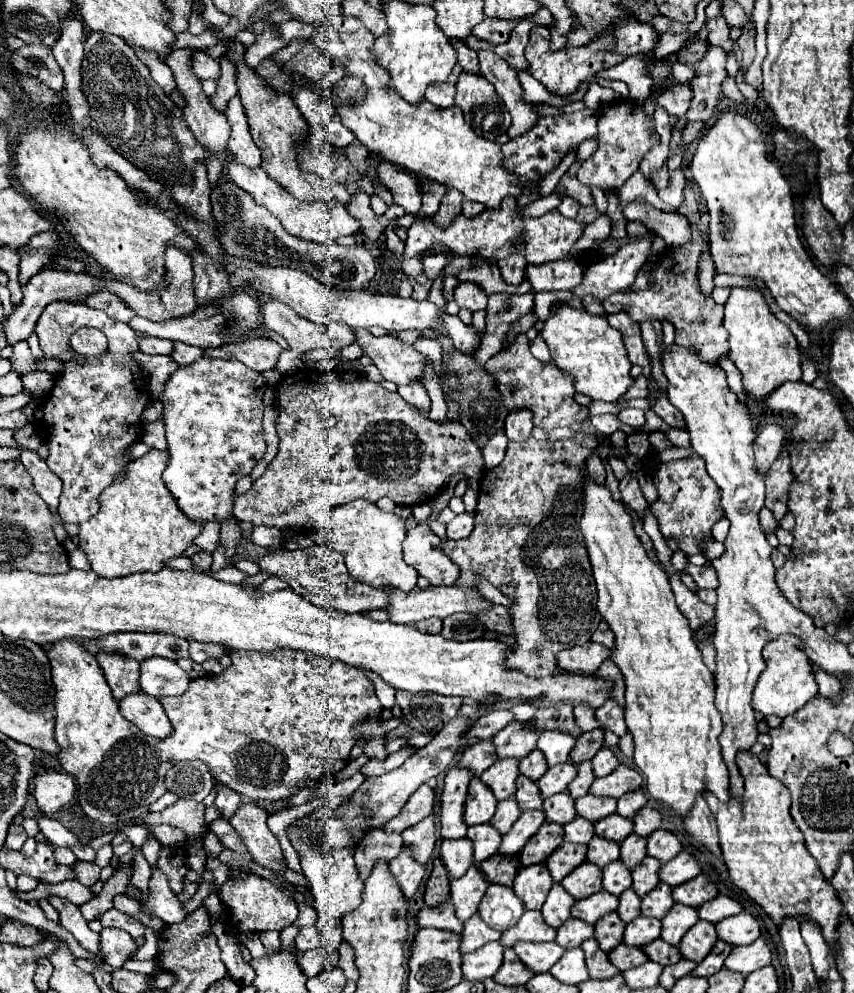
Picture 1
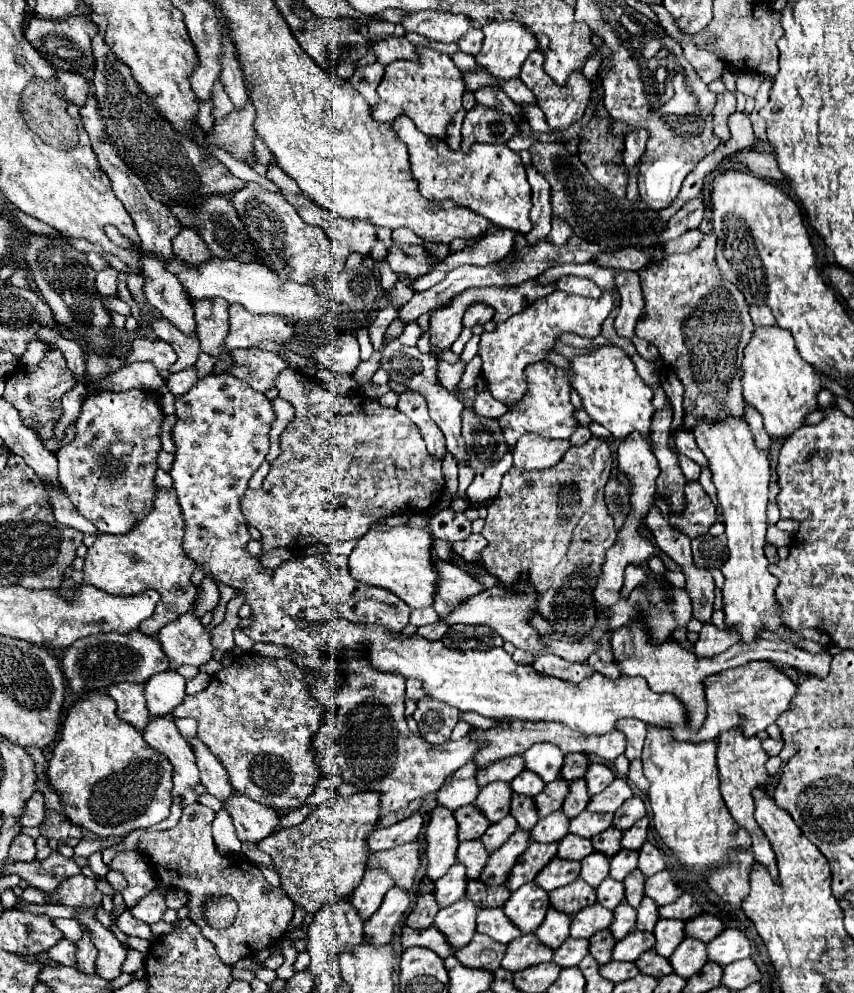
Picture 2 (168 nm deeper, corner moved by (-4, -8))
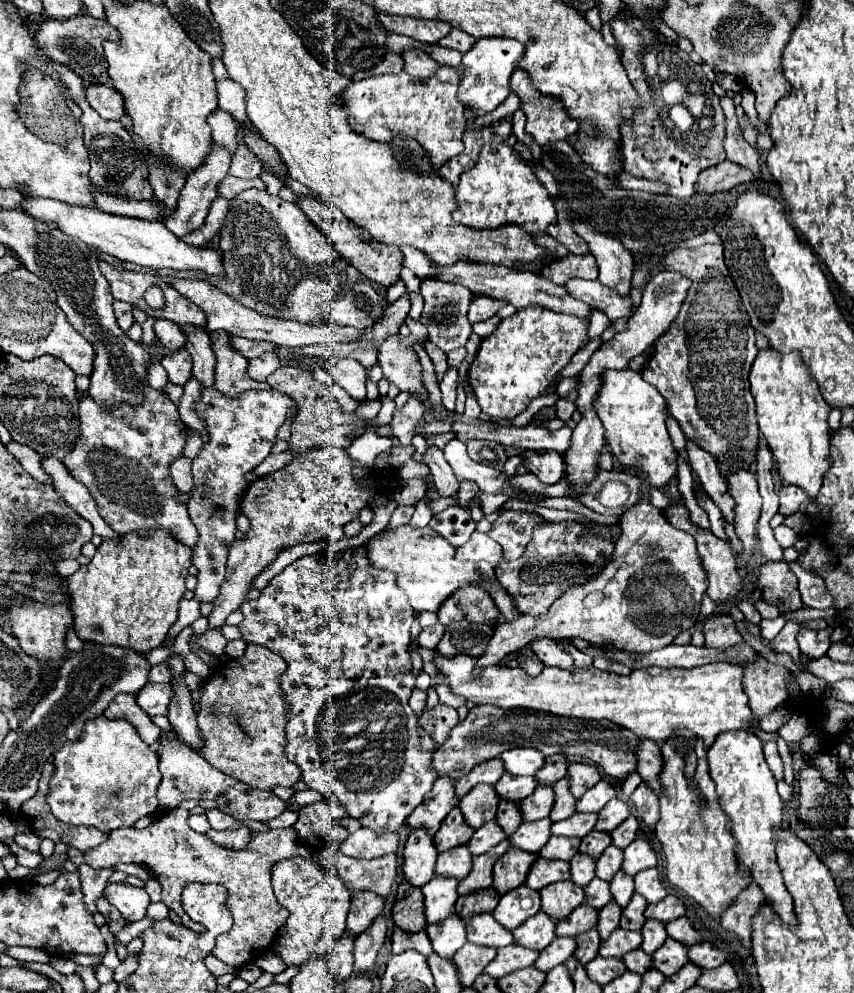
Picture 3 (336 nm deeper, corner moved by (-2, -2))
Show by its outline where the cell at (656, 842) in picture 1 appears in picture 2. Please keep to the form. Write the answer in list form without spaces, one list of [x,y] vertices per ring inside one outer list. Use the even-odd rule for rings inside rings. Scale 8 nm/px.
[[[646,842],[646,844],[640,848],[640,862],[638,862],[638,868],[640,868],[646,876],[654,876],[654,874],[662,872],[662,870],[666,868],[662,850],[656,848],[654,844]]]

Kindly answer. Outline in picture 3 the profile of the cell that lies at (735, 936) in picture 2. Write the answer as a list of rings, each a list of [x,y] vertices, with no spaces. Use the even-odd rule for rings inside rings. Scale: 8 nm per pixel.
[[[700,942],[688,948],[688,960],[704,970],[710,970],[710,968],[718,968],[720,964],[724,964],[726,954],[714,948],[710,942]]]

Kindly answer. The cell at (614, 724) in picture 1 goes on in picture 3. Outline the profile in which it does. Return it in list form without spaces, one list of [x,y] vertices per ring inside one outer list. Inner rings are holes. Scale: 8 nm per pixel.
[[[642,738],[640,744],[638,744],[636,758],[638,758],[638,774],[654,790],[654,794],[660,796],[662,794],[662,786],[658,782],[658,774],[662,770],[662,752],[660,752],[660,746],[654,740]]]

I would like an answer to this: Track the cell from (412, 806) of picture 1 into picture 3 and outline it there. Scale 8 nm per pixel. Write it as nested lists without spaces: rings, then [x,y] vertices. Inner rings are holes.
[[[360,828],[348,834],[348,838],[340,846],[340,852],[352,858],[372,860],[372,858],[380,858],[382,854],[392,854],[396,852],[396,848],[398,848],[398,834],[384,832],[382,836],[376,836],[368,828]]]

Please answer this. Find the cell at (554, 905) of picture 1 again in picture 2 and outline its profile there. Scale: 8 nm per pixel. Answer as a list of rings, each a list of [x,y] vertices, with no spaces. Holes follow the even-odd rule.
[[[550,908],[546,920],[534,934],[542,944],[556,950],[568,938],[568,928],[570,928],[570,916],[564,912],[556,912],[556,908]]]

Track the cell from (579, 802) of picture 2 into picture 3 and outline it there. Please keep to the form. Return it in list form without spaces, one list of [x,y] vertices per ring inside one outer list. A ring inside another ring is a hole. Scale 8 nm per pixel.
[[[562,778],[552,786],[552,790],[554,790],[554,806],[550,812],[550,820],[558,822],[572,816],[576,812],[576,798],[568,790],[568,780]]]

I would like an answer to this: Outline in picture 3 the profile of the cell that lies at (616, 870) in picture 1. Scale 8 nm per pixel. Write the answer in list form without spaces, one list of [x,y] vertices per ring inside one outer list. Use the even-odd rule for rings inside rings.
[[[594,878],[586,888],[584,888],[584,894],[586,894],[586,904],[600,910],[602,906],[606,906],[610,900],[612,900],[612,894],[610,894],[610,884],[600,880],[600,878]]]

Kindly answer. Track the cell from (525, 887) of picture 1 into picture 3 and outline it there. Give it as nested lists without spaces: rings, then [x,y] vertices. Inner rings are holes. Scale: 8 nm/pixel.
[[[520,886],[516,890],[510,890],[508,894],[500,896],[500,902],[492,916],[508,930],[518,928],[522,922],[526,922],[530,916],[534,916],[540,910],[540,894],[530,890],[528,886]]]

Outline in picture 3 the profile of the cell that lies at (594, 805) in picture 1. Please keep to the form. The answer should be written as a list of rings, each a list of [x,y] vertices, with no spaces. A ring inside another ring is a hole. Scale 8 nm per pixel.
[[[572,814],[570,818],[566,820],[560,820],[560,822],[554,822],[552,824],[552,834],[554,836],[576,836],[576,838],[584,838],[586,834],[592,832],[594,824],[596,824],[596,818],[598,814]]]

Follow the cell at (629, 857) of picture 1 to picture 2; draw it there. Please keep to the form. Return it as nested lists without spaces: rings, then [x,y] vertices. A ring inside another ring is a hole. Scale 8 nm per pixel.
[[[622,848],[616,856],[612,856],[610,876],[622,882],[632,870],[636,870],[636,860],[638,860],[638,850],[626,850],[626,848]]]

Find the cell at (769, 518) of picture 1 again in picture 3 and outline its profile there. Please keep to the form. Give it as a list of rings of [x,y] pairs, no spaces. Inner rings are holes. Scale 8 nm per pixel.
[[[778,526],[778,528],[774,528],[774,538],[778,540],[778,544],[782,548],[790,548],[790,546],[794,546],[794,542],[796,542],[798,536],[796,536],[794,530],[790,530],[786,526]]]

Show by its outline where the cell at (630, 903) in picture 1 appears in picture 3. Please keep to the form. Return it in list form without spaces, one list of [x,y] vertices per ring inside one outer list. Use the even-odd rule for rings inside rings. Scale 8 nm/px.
[[[608,902],[600,912],[598,912],[598,926],[596,930],[600,932],[600,938],[606,940],[620,924],[620,914],[622,914],[622,908],[616,906],[616,902]]]

